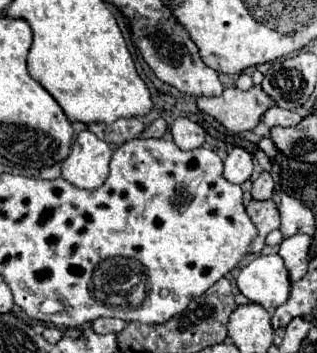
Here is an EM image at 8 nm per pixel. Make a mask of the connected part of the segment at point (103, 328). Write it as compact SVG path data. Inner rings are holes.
M96 319L96 321L92 323L92 329L94 329L94 333L98 333L98 335L118 333L118 331L122 331L124 327L126 327L126 321L122 321L122 319Z

